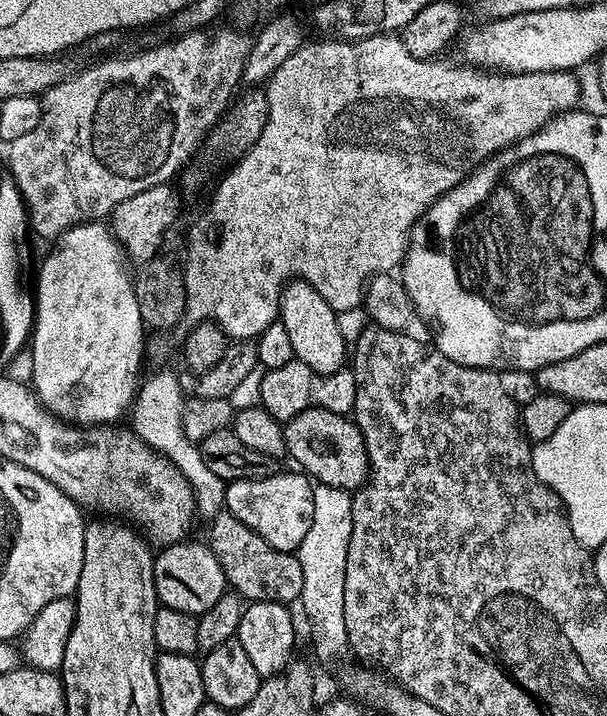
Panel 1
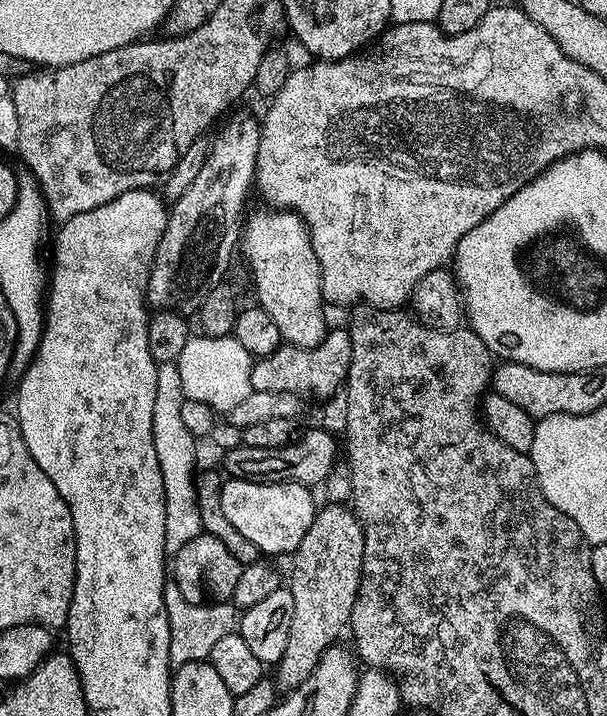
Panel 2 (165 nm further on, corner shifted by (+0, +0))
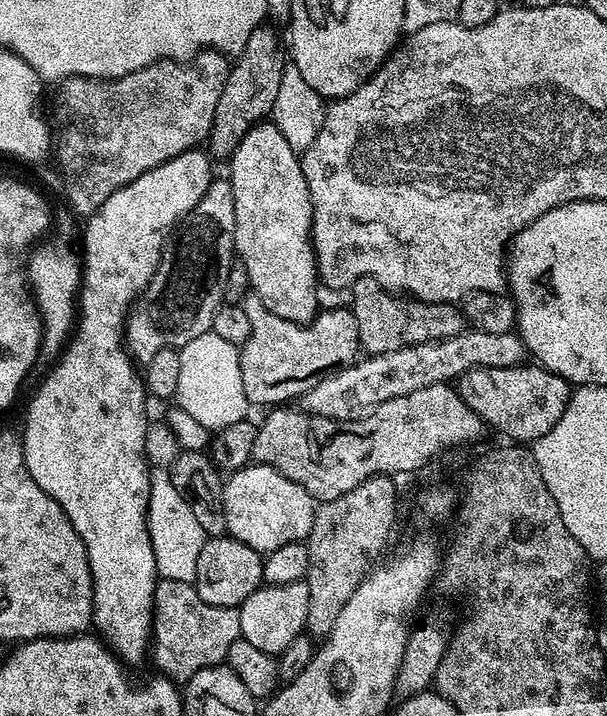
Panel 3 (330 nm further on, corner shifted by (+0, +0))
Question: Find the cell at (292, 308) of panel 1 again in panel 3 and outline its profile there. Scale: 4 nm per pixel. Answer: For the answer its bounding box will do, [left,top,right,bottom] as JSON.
[230,122,318,324]

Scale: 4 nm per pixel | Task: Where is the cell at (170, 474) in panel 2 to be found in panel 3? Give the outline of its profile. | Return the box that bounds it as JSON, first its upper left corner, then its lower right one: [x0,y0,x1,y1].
[148,478,206,584]

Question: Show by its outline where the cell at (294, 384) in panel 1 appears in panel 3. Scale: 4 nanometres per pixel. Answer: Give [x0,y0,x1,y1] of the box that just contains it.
[240,294,361,406]

